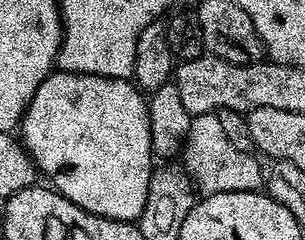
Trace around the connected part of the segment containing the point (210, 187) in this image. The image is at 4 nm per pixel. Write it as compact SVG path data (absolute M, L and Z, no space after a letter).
M215 113L192 118L187 139L183 143L181 166L203 195L260 190L265 183L265 167L258 161L260 162L252 152L241 152L226 140Z

